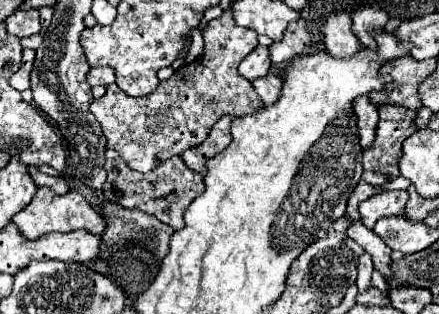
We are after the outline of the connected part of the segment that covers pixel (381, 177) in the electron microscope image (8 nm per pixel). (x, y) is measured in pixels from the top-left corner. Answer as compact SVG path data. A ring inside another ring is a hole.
M383 106L379 108L379 124L377 124L377 136L371 144L371 148L363 150L363 180L369 182L375 188L381 188L383 184L395 180L399 176L399 158L403 156L403 142L407 136L411 136L417 128L413 126L415 112L399 106Z

